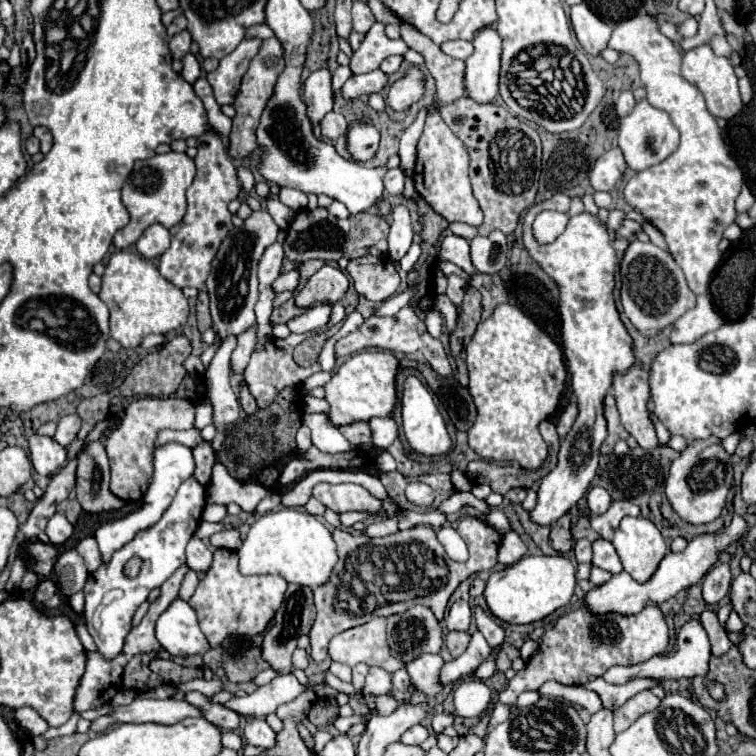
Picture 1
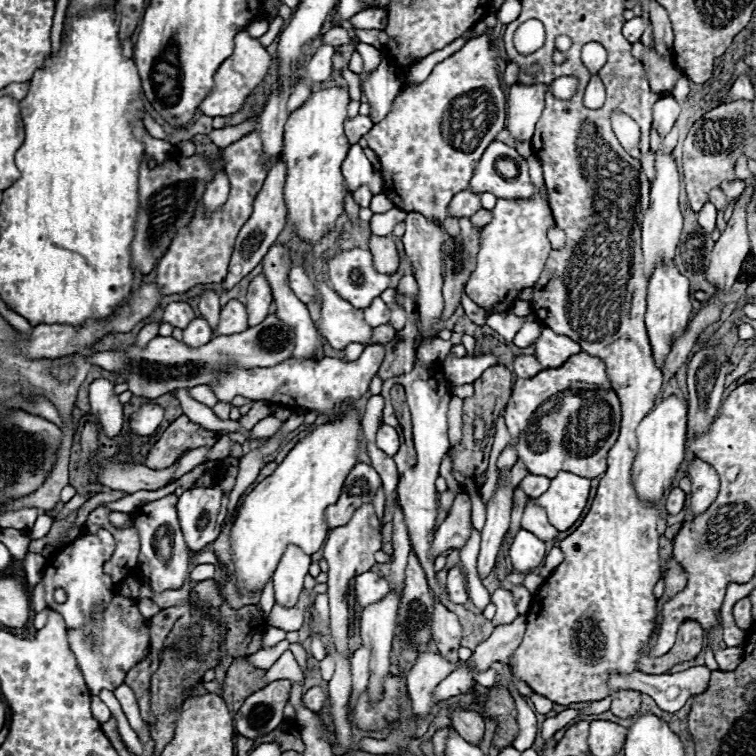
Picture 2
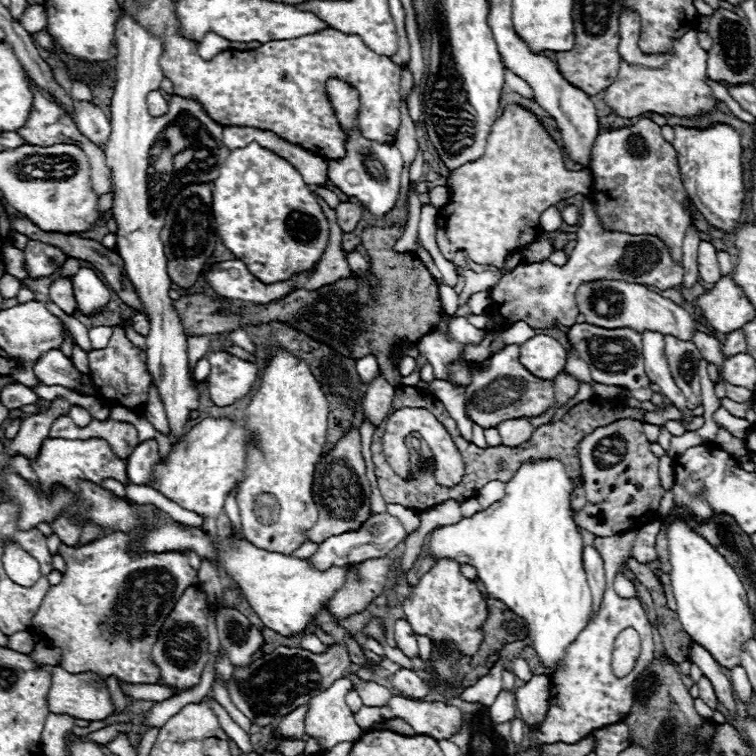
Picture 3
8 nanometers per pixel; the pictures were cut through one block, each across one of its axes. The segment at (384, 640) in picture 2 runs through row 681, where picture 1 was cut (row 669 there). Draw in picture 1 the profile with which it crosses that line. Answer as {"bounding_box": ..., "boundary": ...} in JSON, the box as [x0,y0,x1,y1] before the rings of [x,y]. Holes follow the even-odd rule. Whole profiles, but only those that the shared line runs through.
{"bounding_box":[364,668,392,694],"boundary":[[[370,668],[368,676],[366,676],[366,686],[364,692],[366,694],[388,694],[392,690],[392,682],[390,682],[390,674],[382,668]]]}

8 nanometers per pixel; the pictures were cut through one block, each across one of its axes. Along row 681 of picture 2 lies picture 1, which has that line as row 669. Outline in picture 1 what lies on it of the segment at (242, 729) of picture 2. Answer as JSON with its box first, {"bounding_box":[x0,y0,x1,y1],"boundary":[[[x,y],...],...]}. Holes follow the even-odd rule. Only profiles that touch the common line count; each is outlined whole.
{"bounding_box":[262,584,316,674],"boundary":[[[290,584],[288,590],[286,590],[286,596],[284,596],[284,602],[282,602],[280,610],[274,616],[274,626],[272,626],[272,630],[266,630],[264,642],[262,642],[264,660],[268,660],[270,666],[274,670],[278,670],[280,674],[290,672],[290,668],[292,668],[290,658],[292,658],[292,652],[296,648],[296,638],[300,634],[308,634],[310,632],[314,616],[316,616],[316,612],[314,612],[312,590],[306,588],[306,586],[300,586],[300,584]]]}

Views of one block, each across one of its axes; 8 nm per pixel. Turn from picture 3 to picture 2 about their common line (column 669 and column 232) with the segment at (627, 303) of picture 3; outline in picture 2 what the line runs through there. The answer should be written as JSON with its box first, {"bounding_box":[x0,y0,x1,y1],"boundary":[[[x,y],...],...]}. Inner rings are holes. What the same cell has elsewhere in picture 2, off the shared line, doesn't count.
{"bounding_box":[218,300,248,336],"boundary":[[[230,300],[226,306],[222,306],[220,312],[220,322],[218,322],[218,334],[220,336],[230,336],[234,332],[244,332],[248,328],[246,324],[246,306],[238,300]]]}

